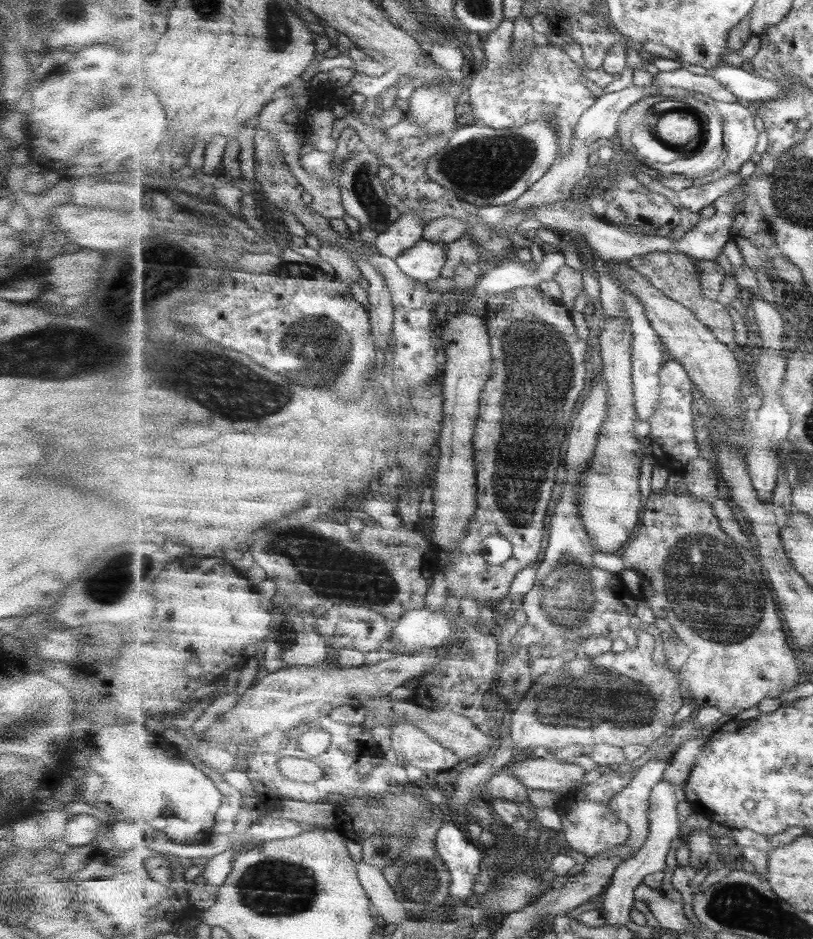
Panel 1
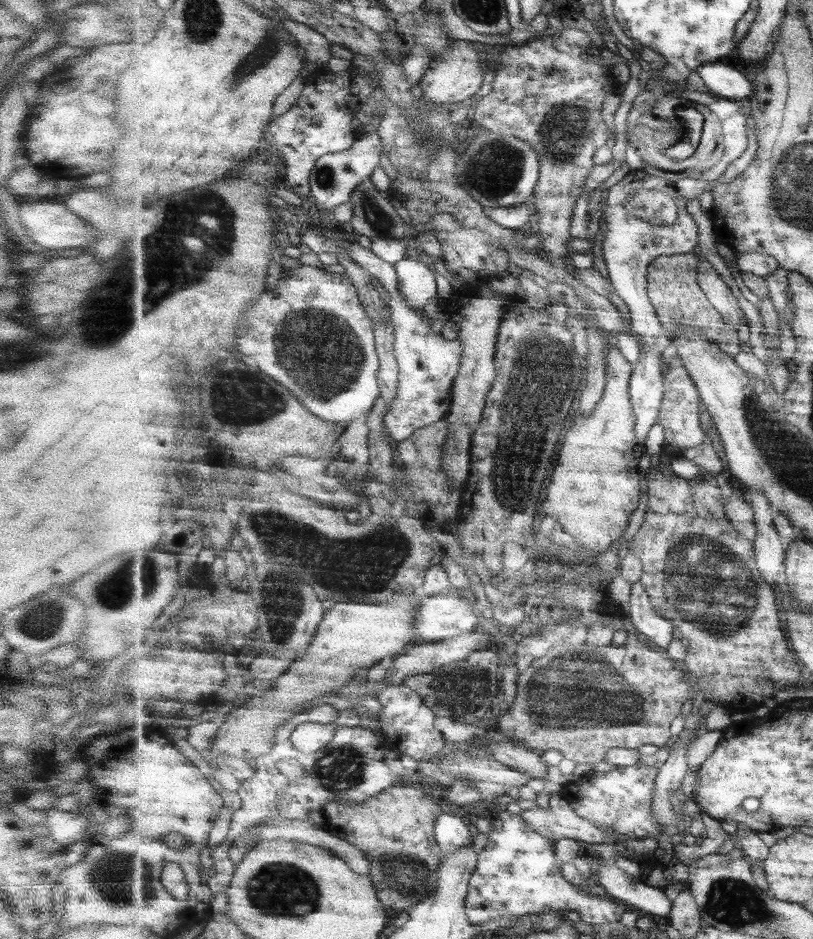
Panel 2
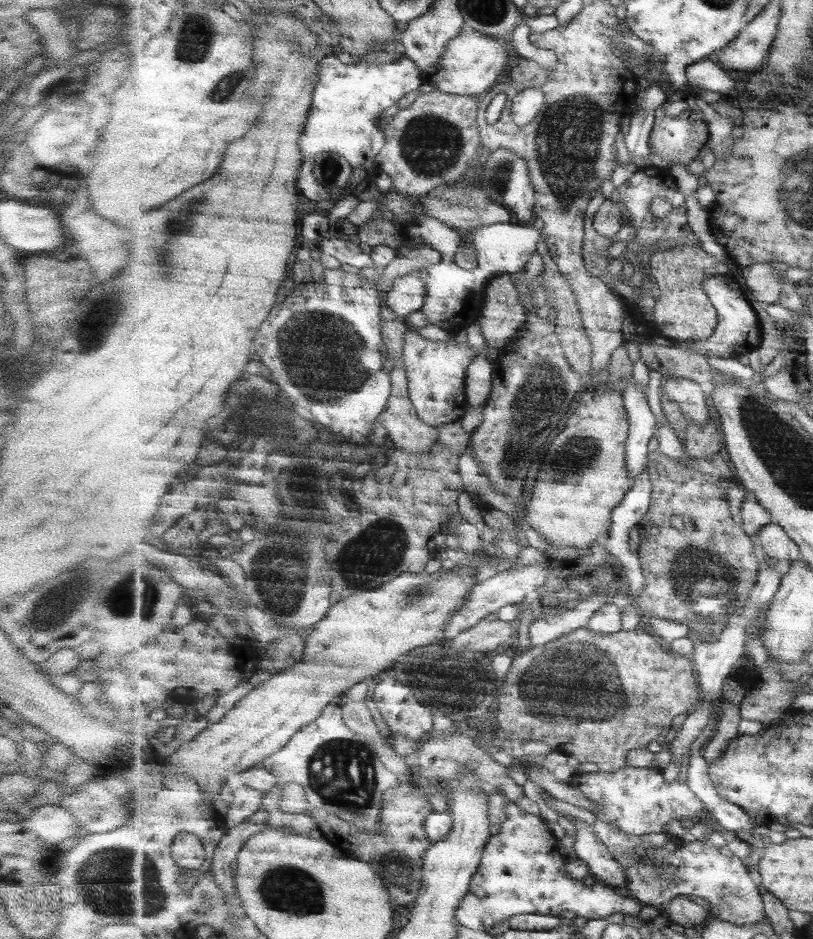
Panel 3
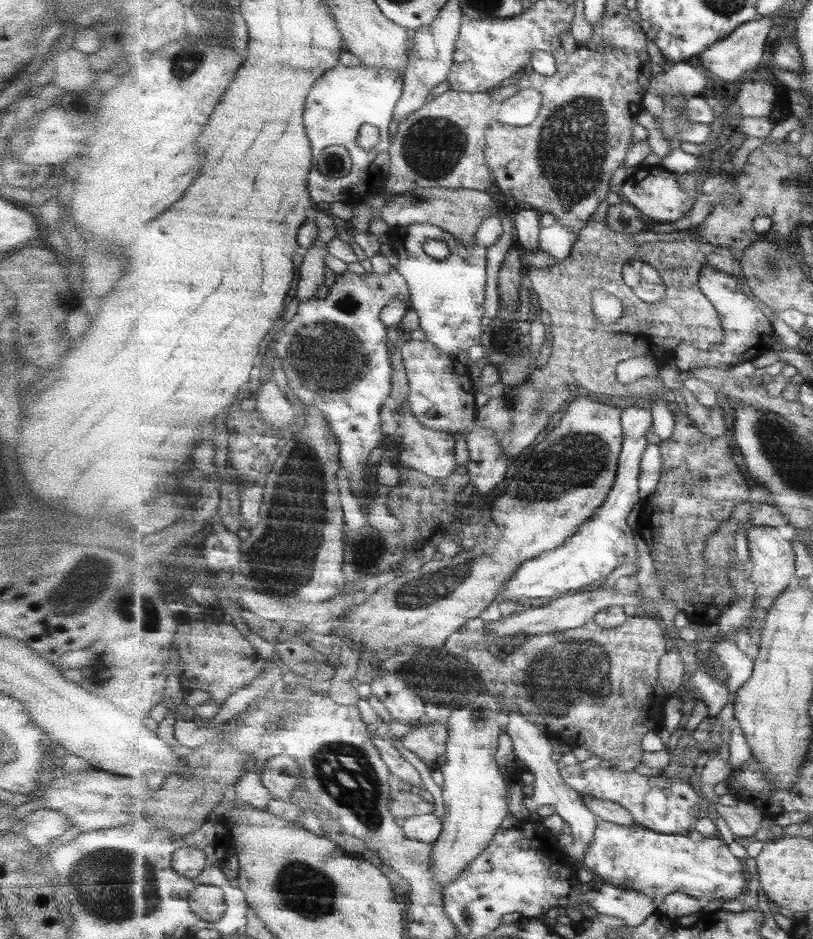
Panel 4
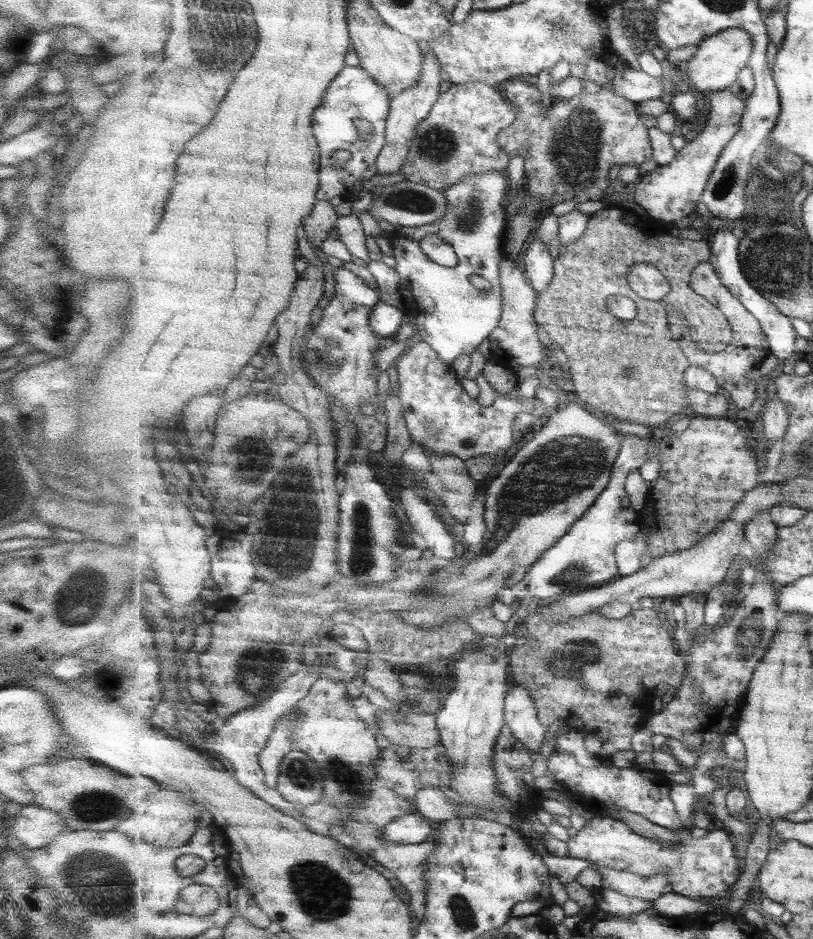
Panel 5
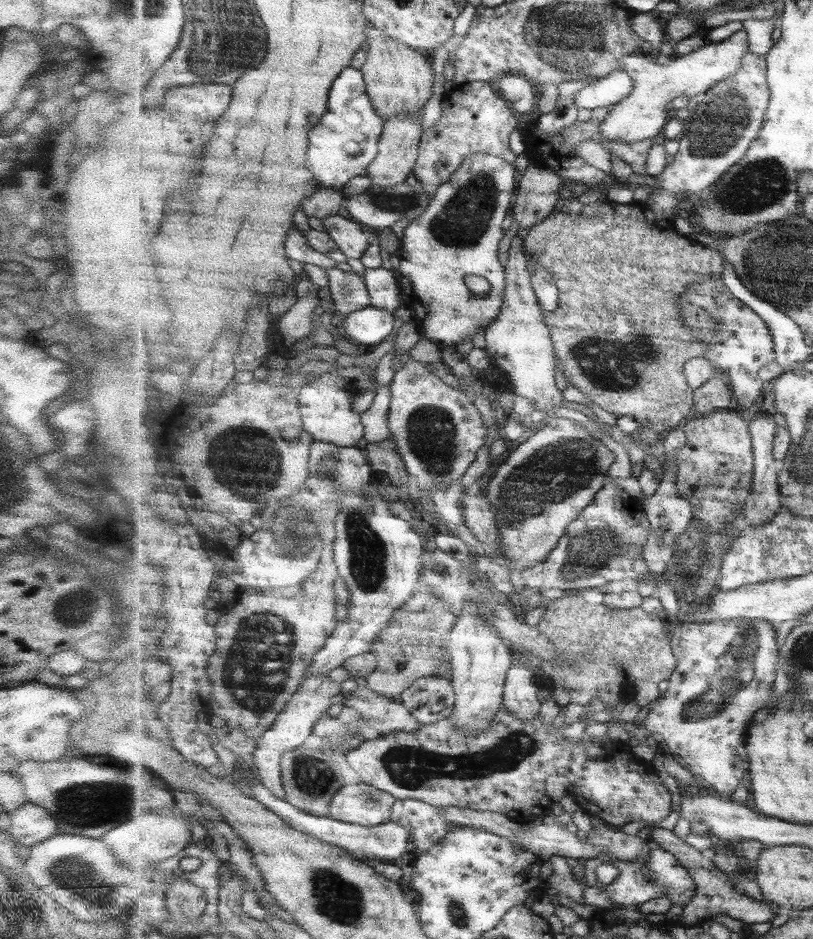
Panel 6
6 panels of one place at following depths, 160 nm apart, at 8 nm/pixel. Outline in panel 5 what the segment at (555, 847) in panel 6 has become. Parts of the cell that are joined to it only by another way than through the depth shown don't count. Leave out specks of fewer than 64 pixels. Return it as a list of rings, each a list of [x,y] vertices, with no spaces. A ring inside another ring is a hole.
[[[425,785],[415,795],[413,802],[417,813],[438,825],[441,822],[459,818],[458,815],[455,815],[456,808],[449,799],[439,787],[435,788],[431,785]],[[596,815],[586,821],[585,826],[570,838],[568,856],[583,858],[601,869],[607,867],[619,871],[639,874],[639,877],[667,875],[675,893],[697,901],[716,902],[717,899],[735,885],[740,878],[737,870],[737,853],[733,836],[715,825],[703,838],[685,838],[679,846],[665,846],[659,840],[646,838],[633,832],[625,822],[615,816]]]

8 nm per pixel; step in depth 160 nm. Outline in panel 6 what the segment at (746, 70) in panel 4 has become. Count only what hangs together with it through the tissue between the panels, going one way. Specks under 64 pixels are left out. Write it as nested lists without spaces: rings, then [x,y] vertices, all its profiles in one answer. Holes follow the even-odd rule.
[[[741,29],[722,41],[704,43],[687,55],[672,57],[668,64],[658,64],[648,55],[627,55],[620,60],[620,68],[627,71],[634,80],[633,92],[611,107],[610,116],[602,124],[604,137],[624,143],[657,140],[672,116],[667,110],[667,102],[673,102],[677,97],[705,94],[716,84],[737,74],[748,52],[747,32]]]

